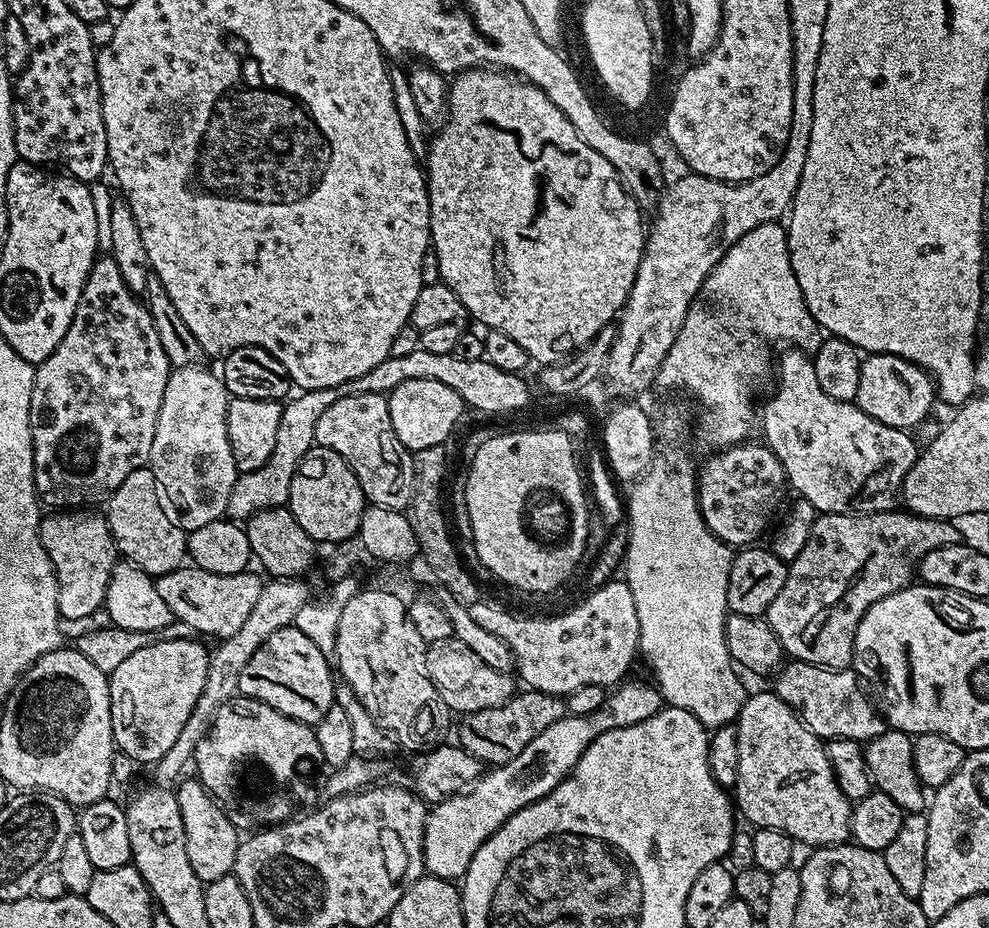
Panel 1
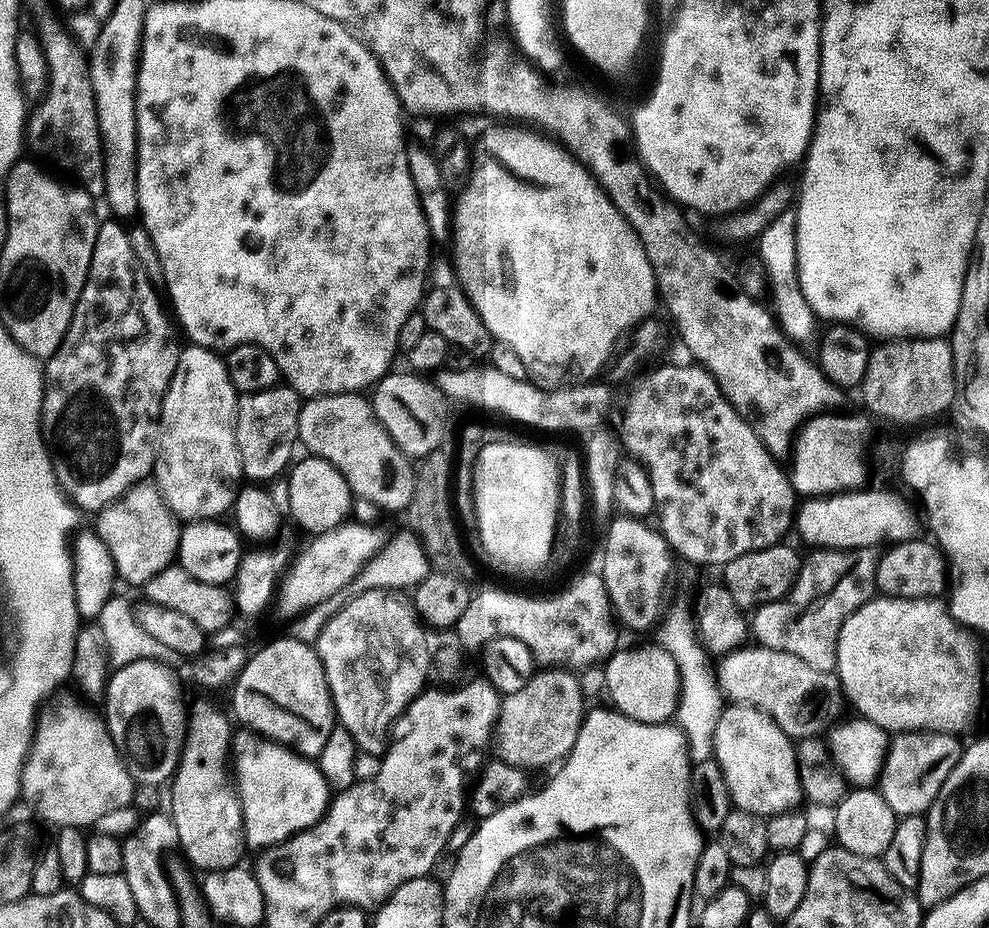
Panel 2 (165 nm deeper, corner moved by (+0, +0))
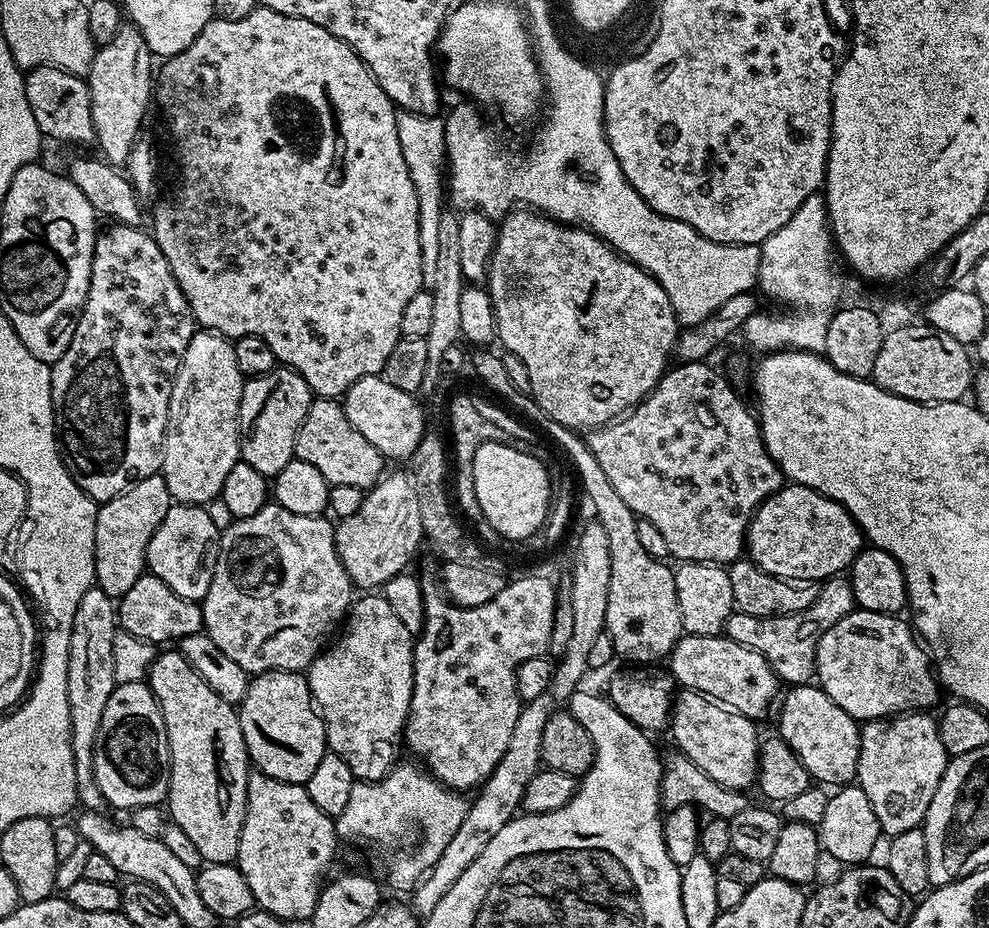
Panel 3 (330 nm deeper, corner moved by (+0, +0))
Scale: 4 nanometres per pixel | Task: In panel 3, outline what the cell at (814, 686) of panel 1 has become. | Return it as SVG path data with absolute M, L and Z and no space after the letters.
M684 634L673 646L671 660L670 676L681 689L700 692L709 700L715 700L716 703L739 712L741 716L749 716L754 722L760 722L767 714L776 691L778 696L782 688L776 671L772 669L770 662L766 662L766 658L762 658L760 652L742 646L723 634L718 636Z

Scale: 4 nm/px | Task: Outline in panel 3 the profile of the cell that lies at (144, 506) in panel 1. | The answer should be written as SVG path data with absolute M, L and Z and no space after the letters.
M157 474L137 480L125 492L103 501L97 507L94 526L95 587L107 596L119 598L130 590L130 586L134 586L134 582L138 582L140 576L145 575L150 538L154 538L154 530L158 530L173 503L163 475Z

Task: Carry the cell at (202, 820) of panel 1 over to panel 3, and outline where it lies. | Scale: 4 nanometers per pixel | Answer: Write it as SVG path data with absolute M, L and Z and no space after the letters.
M179 650L161 651L147 672L146 683L152 687L154 698L162 710L166 726L168 753L172 759L168 773L166 812L171 823L182 828L194 842L204 862L230 864L235 861L242 838L242 826L248 813L248 777L250 761L237 709L224 701L211 686L186 662Z

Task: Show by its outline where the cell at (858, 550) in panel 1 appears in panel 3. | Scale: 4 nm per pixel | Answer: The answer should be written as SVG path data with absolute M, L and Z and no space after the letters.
M843 575L833 576L831 580L820 584L818 598L814 598L806 610L785 616L751 616L745 612L733 611L732 617L724 624L723 635L760 652L785 685L806 684L816 674L816 651L822 634L826 634L830 626L842 622L842 618L850 615L855 608L851 579Z

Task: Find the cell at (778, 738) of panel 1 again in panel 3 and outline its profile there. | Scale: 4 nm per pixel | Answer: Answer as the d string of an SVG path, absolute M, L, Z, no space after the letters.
M681 691L675 697L674 707L671 711L670 731L676 739L675 747L680 749L698 770L702 770L714 782L722 787L730 789L748 790L753 787L756 780L756 757L760 755L761 737L756 736L757 725L749 716L741 716L739 712L734 712L715 700L709 700L700 692Z

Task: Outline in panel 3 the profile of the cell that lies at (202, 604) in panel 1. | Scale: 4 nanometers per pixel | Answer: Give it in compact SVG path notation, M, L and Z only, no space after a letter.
M145 574L138 578L138 582L134 582L134 586L130 586L130 590L126 590L124 596L119 597L118 624L136 639L164 646L161 644L167 640L178 642L190 634L201 632L204 627L204 609L197 601L174 594L174 590L170 590L162 578Z

